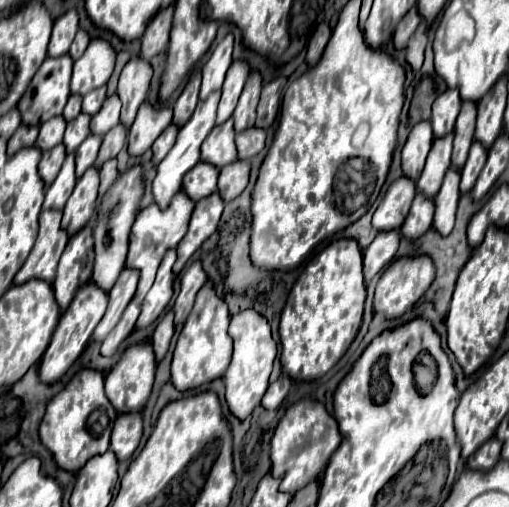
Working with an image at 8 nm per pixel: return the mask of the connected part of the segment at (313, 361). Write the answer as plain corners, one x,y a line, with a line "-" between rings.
335,240
315,256
295,282
281,314
281,366
283,372
301,382
313,382
329,372
355,340
365,302
363,254
355,240

